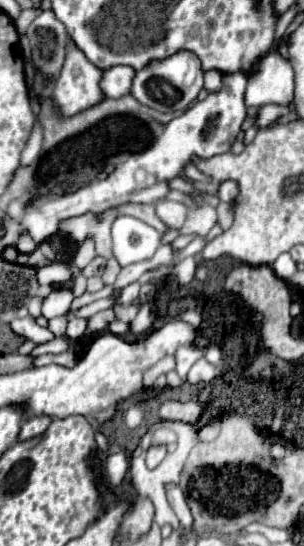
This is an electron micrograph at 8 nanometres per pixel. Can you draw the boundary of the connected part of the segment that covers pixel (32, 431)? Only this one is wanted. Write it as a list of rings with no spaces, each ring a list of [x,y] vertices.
[[[42,414],[42,416],[32,416],[32,418],[26,418],[24,424],[22,424],[22,430],[20,430],[20,440],[30,440],[34,436],[40,436],[46,432],[46,428],[50,426],[52,418]]]

